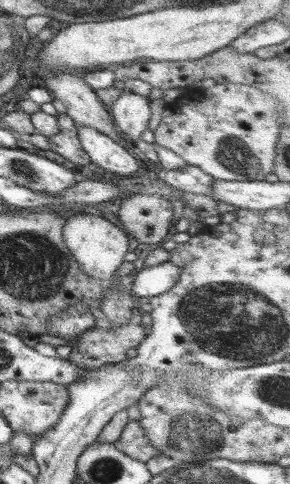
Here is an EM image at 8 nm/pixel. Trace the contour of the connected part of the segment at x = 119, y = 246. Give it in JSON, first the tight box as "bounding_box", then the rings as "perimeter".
{"bounding_box":[62,215,129,284],"perimeter":[[[69,215],[65,217],[65,225],[62,227],[64,244],[71,252],[73,259],[80,265],[82,272],[93,279],[97,279],[101,284],[107,284],[109,279],[113,279],[115,270],[124,260],[125,252],[129,241],[125,231],[115,224],[105,221],[103,217],[95,215]]]}

